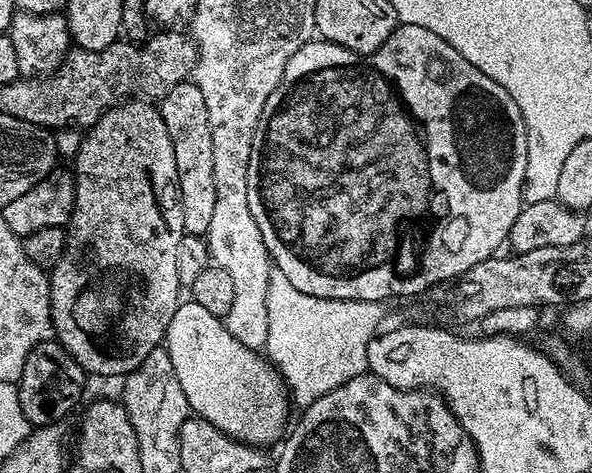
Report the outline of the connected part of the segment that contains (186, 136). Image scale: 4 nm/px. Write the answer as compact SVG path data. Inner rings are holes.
M193 81L181 83L160 100L160 110L176 153L176 165L172 171L178 174L178 195L182 198L181 230L185 234L187 231L190 235L205 236L216 209L216 176L212 170L212 125L208 125L204 93L200 93Z

